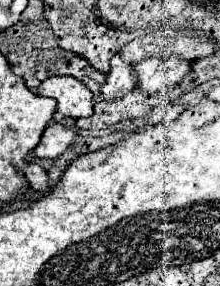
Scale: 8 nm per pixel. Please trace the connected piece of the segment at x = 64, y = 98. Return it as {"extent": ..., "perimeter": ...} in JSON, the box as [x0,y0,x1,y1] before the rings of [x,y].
{"extent":[36,76,94,122],"perimeter":[[[52,76],[46,78],[36,94],[50,96],[58,102],[54,120],[60,122],[62,118],[86,118],[92,116],[94,104],[92,104],[92,92],[82,84],[78,78],[72,76]]]}

